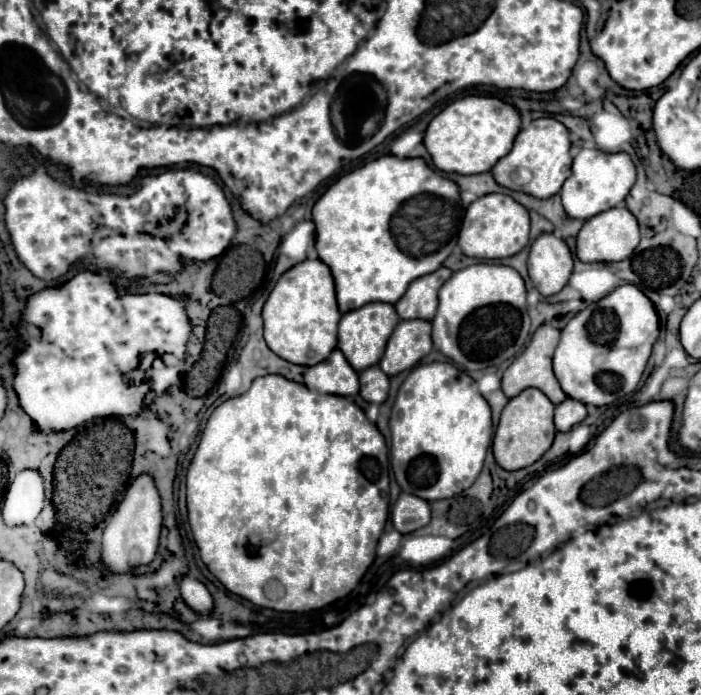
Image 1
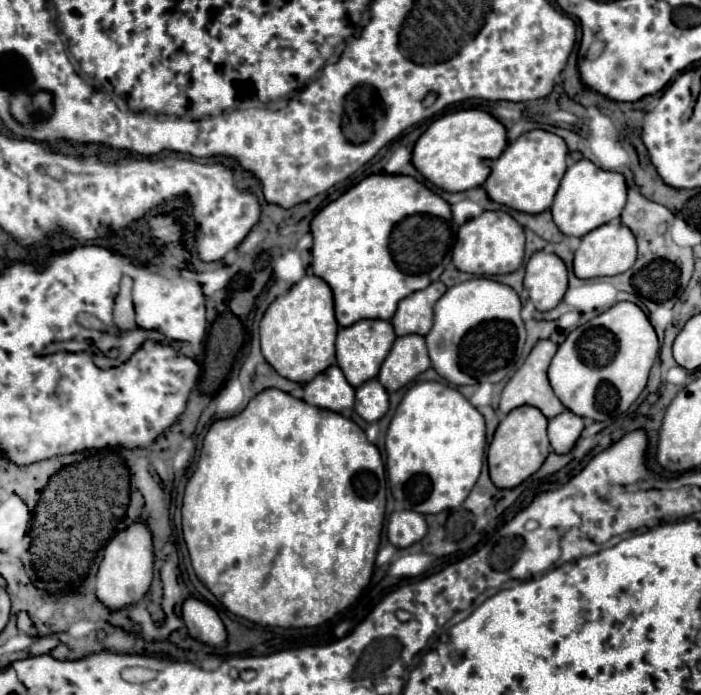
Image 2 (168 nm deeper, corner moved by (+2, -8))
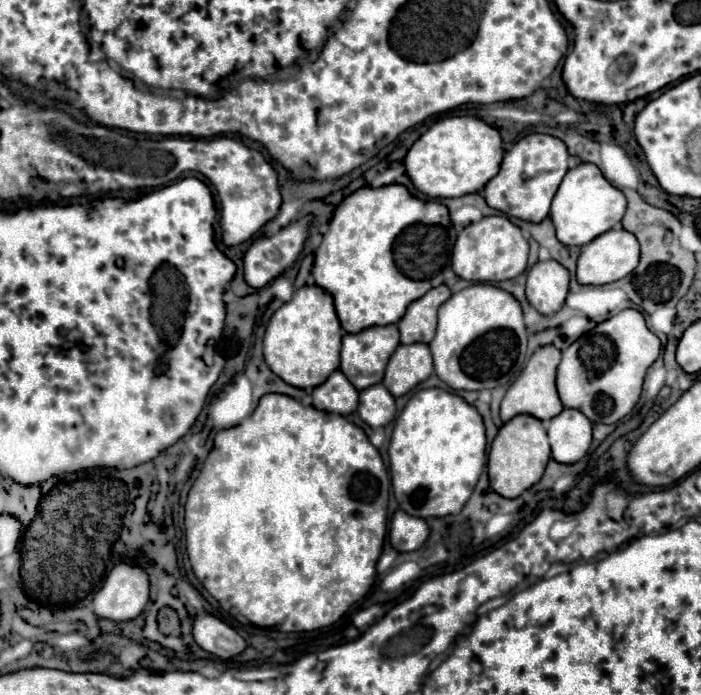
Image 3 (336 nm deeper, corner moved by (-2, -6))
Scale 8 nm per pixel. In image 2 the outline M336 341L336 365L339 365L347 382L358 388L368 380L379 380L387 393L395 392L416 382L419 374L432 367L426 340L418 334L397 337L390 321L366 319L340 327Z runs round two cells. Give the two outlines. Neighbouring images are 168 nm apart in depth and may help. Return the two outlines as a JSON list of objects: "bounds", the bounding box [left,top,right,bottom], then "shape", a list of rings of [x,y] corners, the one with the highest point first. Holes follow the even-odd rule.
[{"bounds":[336,319,398,389],"shape":[[[376,319],[358,320],[351,326],[340,327],[338,332],[336,338],[336,365],[339,365],[347,382],[356,389],[368,380],[377,379],[384,358],[388,356],[393,343],[398,338],[391,322]]]},{"bounds":[377,334,432,393],"shape":[[[418,334],[396,338],[388,356],[380,366],[377,379],[387,393],[395,392],[416,382],[419,374],[432,367],[426,340]]]}]

